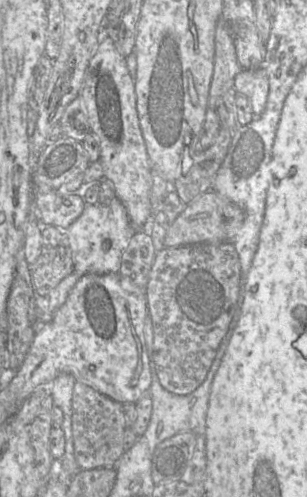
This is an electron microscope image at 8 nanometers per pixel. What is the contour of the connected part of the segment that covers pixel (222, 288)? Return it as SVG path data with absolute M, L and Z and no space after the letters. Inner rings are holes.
M230 241L157 251L146 286L153 324L153 357L161 385L177 395L192 393L206 379L238 309L241 266Z

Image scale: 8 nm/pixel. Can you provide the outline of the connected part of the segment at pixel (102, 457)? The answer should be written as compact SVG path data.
M75 382L72 396L72 434L75 458L80 470L116 469L117 462L125 452L126 426L122 405L82 382Z

